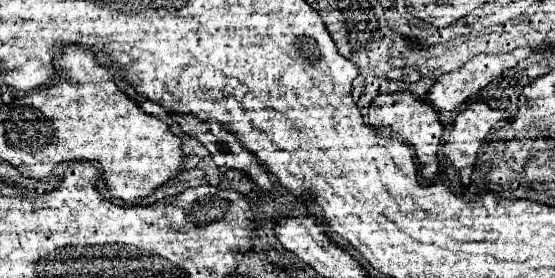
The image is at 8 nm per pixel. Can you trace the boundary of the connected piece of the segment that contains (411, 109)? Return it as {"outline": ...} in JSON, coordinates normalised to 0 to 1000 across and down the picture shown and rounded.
{"outline":[[[721,335],[721,363],[699,363],[699,371],[670,371],[667,378],[667,442],[674,464],[706,478],[732,522],[742,522],[750,536],[750,565],[757,579],[757,615],[764,629],[786,629],[789,615],[789,514],[796,493],[796,450],[789,435],[789,406],[760,356],[750,356],[739,335]]]}

